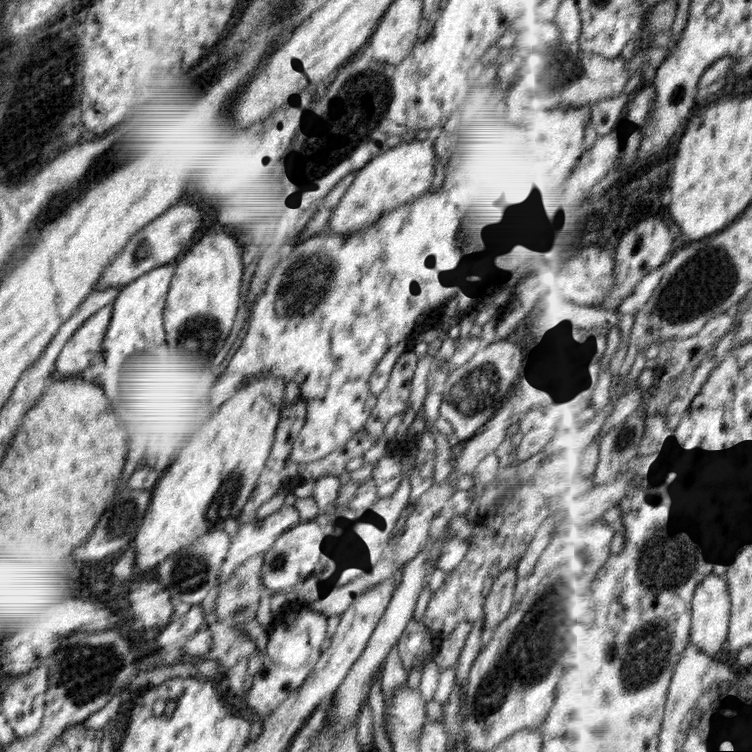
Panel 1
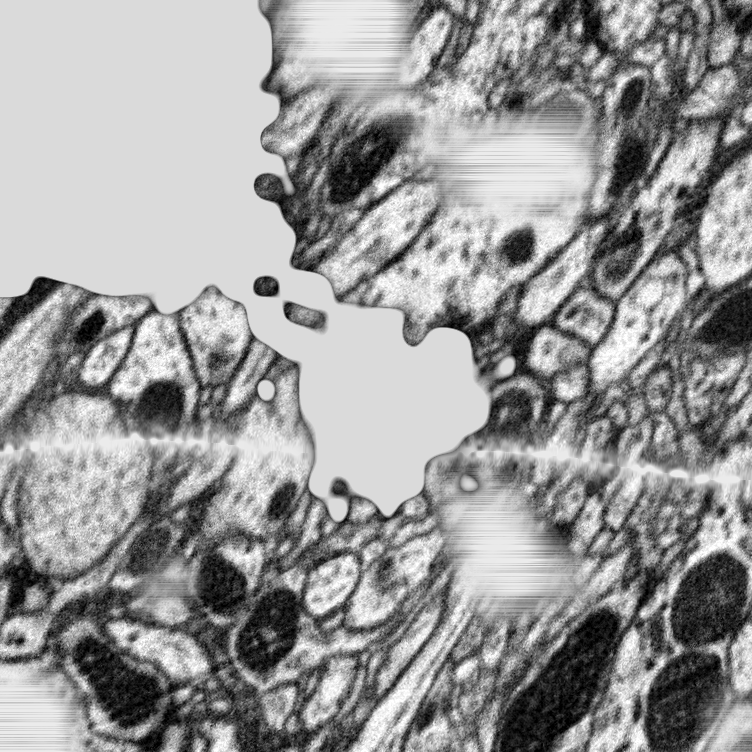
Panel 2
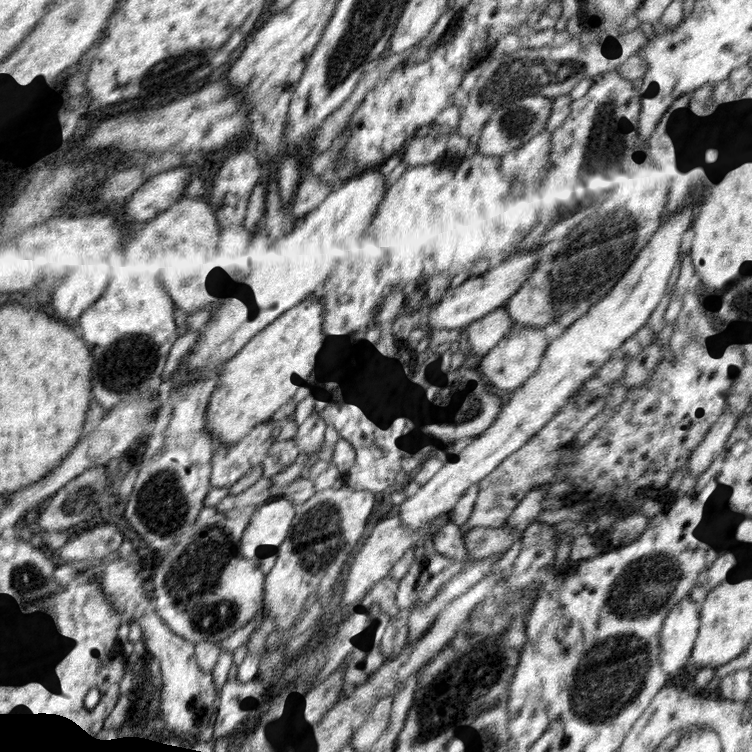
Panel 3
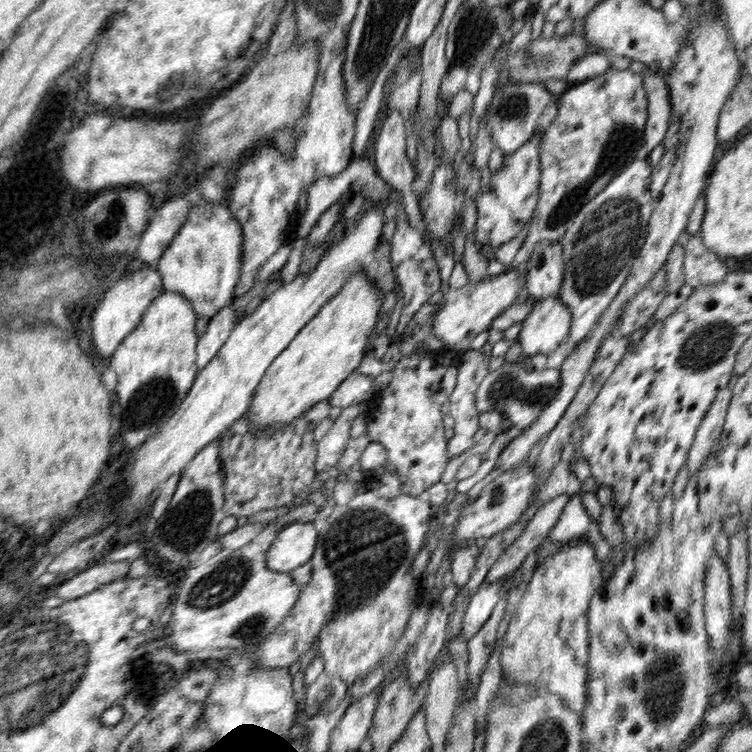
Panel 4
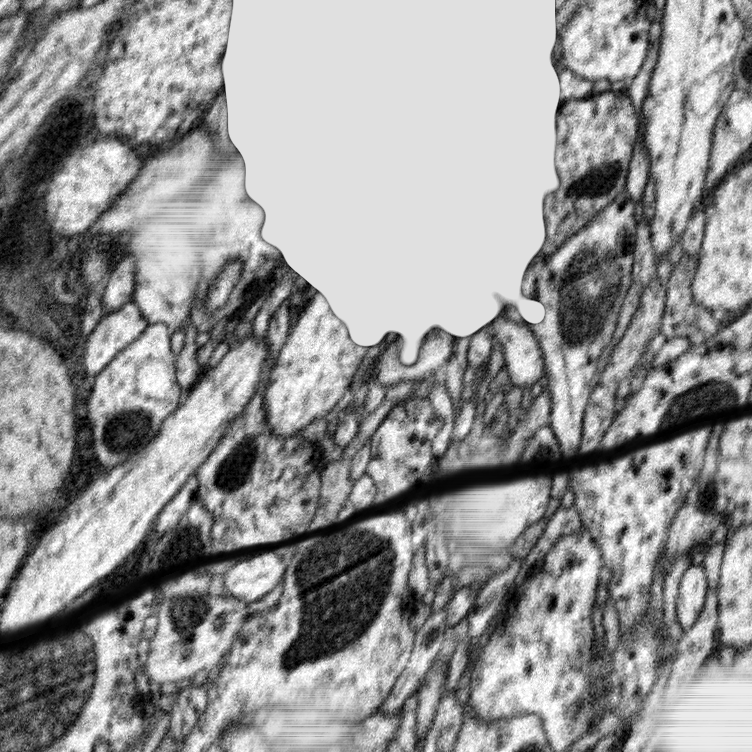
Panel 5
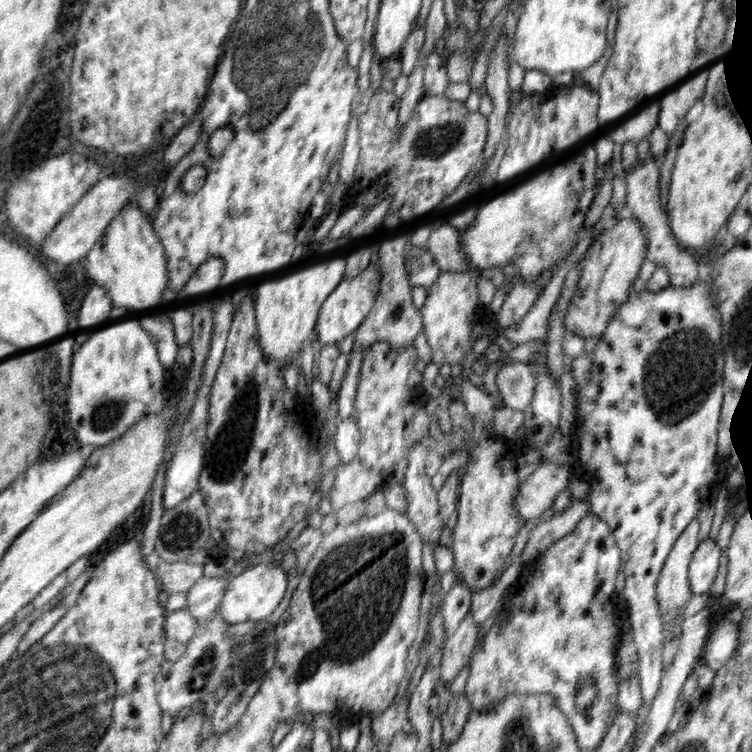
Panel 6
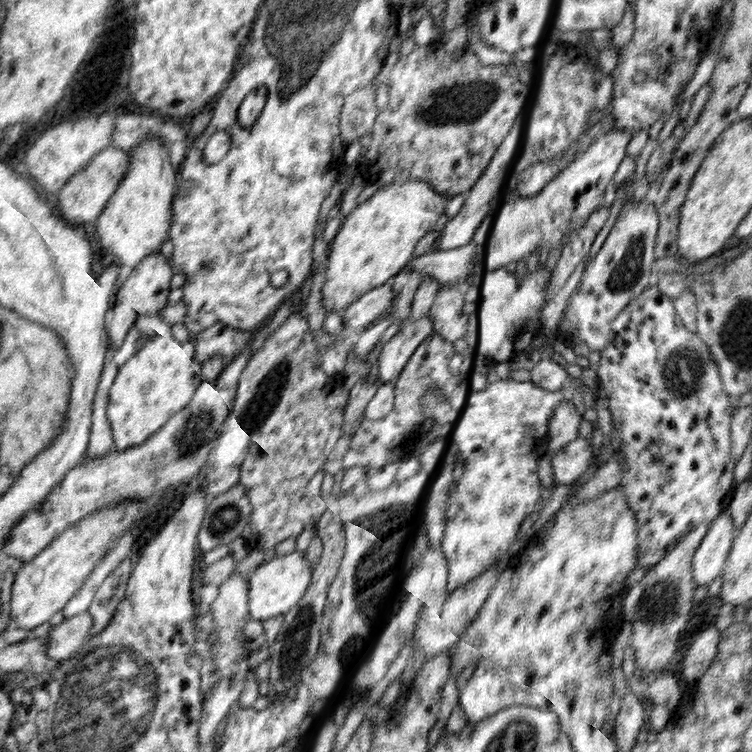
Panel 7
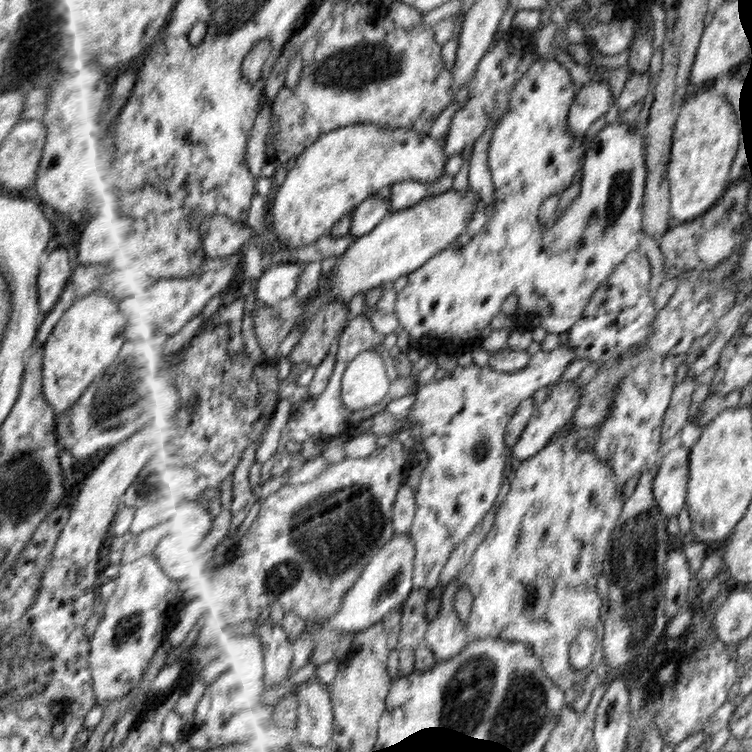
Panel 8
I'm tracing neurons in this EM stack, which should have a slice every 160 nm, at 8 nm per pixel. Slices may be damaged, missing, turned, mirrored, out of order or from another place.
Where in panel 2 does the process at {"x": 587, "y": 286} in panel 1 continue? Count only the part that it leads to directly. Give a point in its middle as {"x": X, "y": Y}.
{"x": 586, "y": 315}

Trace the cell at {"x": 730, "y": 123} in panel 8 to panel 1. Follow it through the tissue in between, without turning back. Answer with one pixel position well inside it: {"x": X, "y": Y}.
{"x": 722, "y": 161}

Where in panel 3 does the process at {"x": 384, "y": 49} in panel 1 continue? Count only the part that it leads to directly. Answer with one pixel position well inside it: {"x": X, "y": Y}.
{"x": 421, "y": 14}

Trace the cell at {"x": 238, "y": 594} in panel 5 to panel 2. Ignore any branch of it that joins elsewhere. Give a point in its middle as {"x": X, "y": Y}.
{"x": 329, "y": 584}

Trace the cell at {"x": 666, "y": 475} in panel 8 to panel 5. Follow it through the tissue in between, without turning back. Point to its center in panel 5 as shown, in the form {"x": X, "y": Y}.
{"x": 694, "y": 588}

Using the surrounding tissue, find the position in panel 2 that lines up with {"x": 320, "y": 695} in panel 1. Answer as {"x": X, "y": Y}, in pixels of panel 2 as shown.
{"x": 355, "y": 727}

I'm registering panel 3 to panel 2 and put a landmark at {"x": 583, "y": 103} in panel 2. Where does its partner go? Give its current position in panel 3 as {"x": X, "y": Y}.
{"x": 561, "y": 104}

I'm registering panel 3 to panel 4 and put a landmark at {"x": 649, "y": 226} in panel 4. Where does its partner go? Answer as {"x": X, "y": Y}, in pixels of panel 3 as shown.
{"x": 641, "y": 249}

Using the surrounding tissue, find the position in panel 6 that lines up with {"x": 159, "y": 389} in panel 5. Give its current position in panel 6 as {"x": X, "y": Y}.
{"x": 140, "y": 368}

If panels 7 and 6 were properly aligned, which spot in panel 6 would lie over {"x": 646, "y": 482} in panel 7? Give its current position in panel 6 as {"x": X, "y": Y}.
{"x": 632, "y": 494}

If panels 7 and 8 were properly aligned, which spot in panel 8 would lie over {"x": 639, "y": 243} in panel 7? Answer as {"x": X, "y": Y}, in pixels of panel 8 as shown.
{"x": 620, "y": 208}

